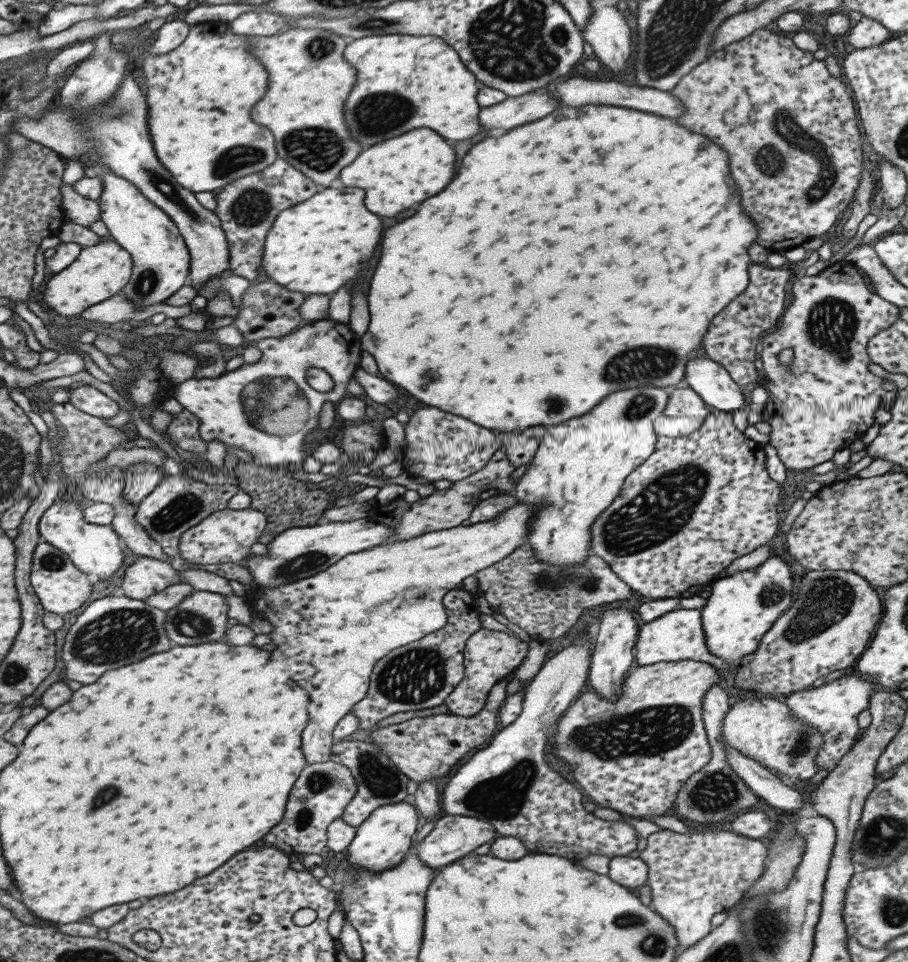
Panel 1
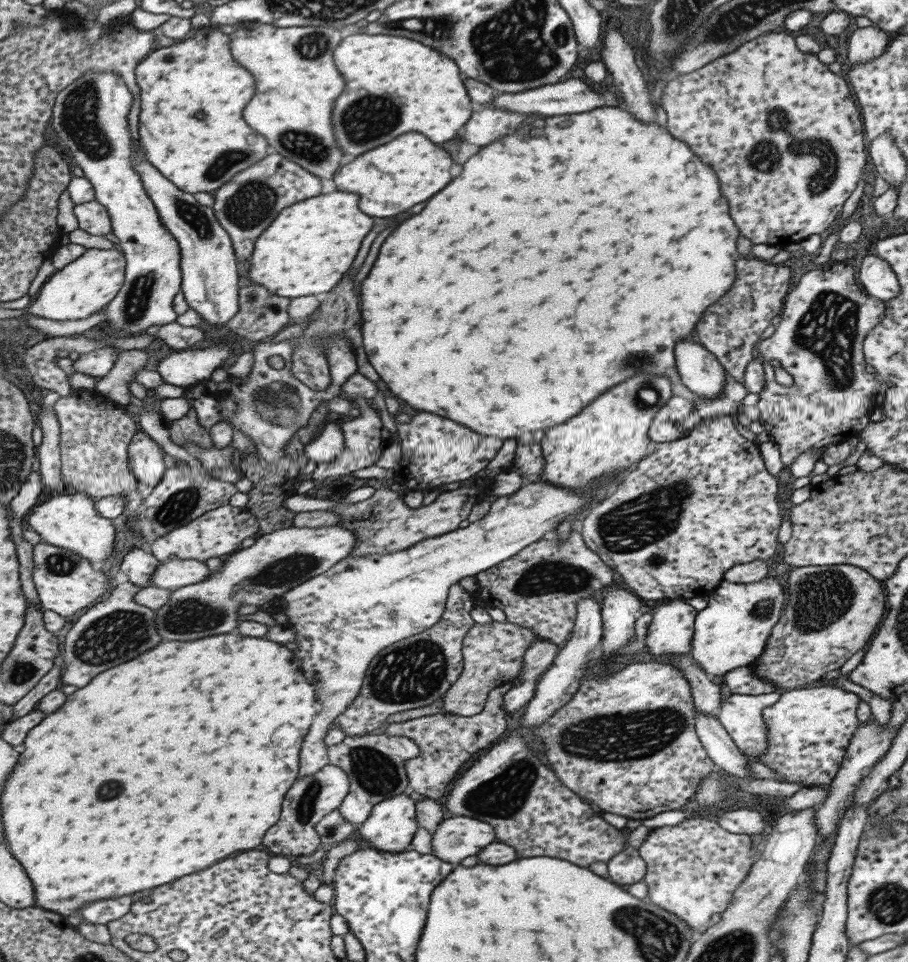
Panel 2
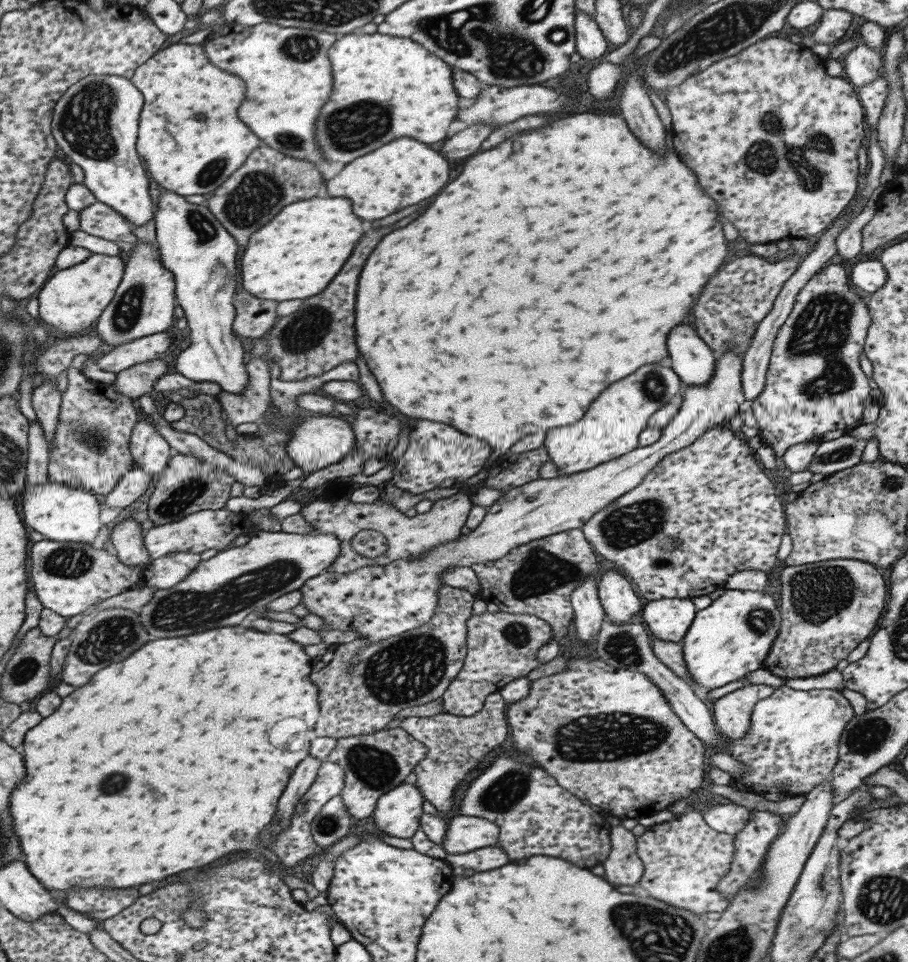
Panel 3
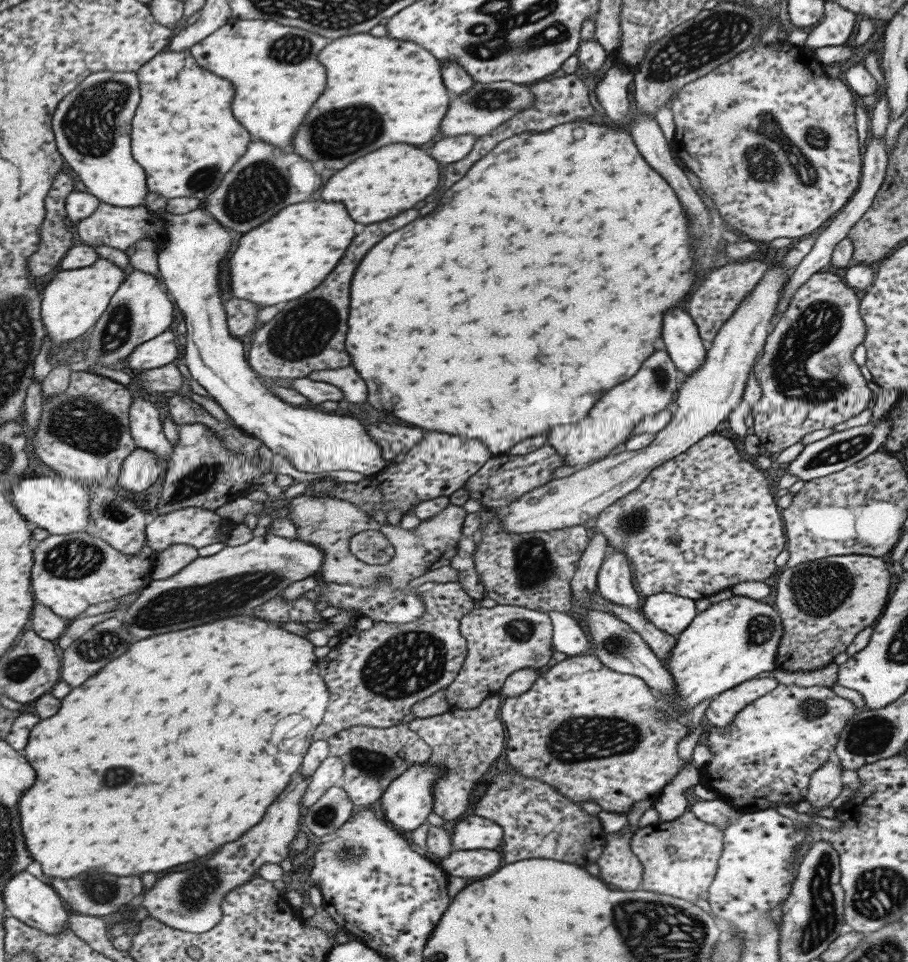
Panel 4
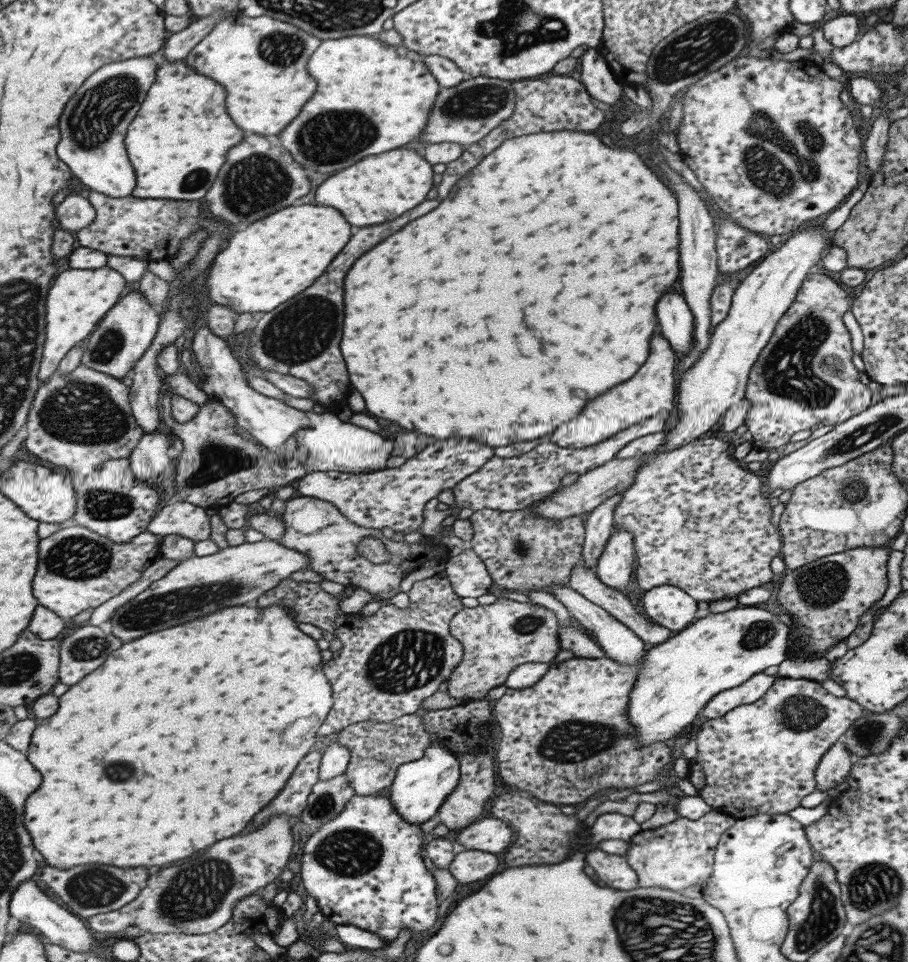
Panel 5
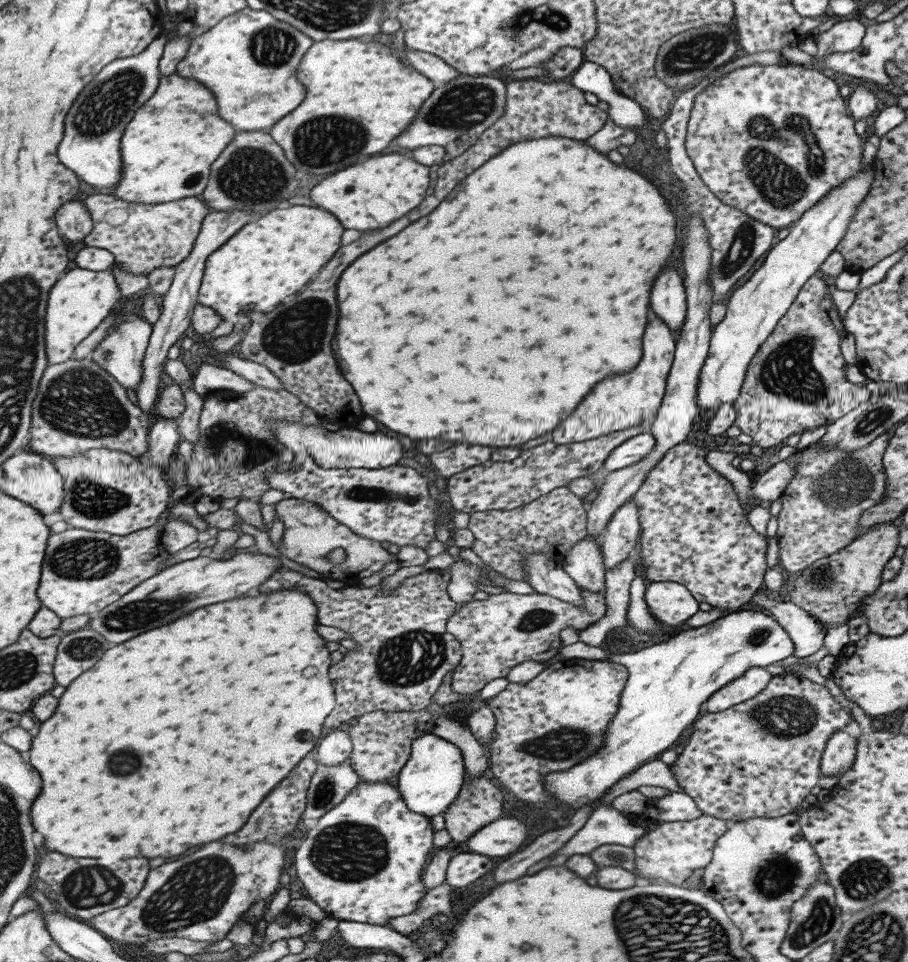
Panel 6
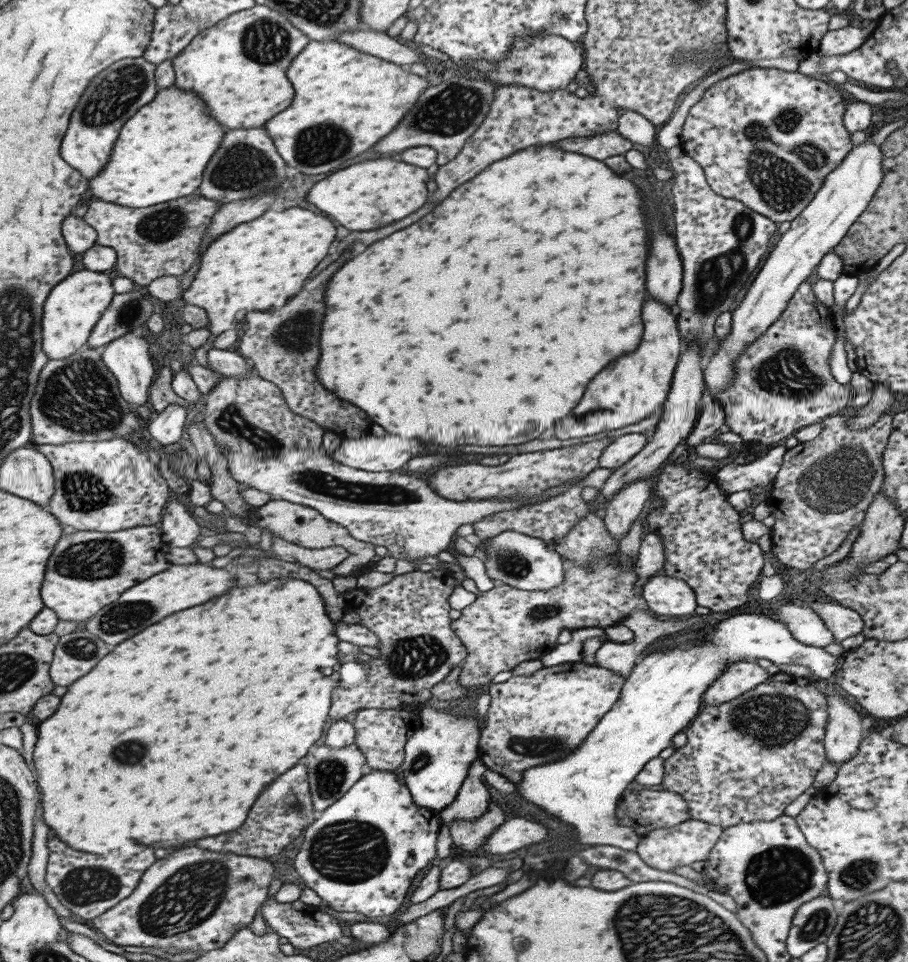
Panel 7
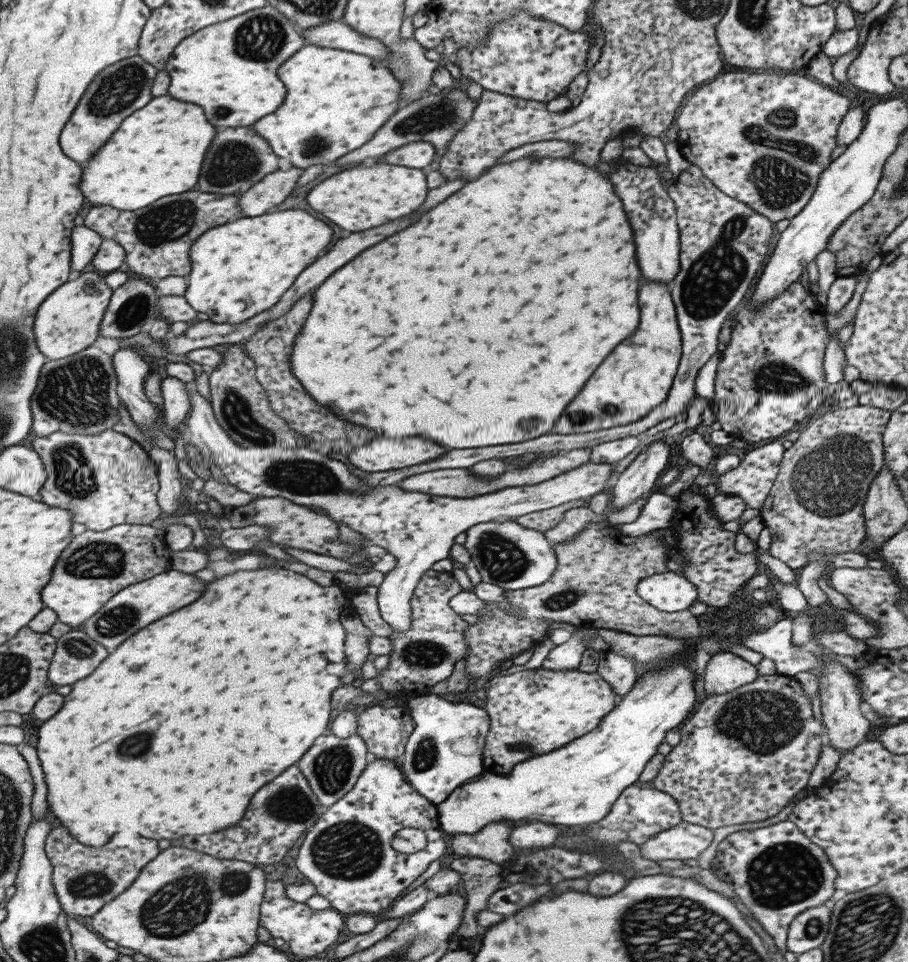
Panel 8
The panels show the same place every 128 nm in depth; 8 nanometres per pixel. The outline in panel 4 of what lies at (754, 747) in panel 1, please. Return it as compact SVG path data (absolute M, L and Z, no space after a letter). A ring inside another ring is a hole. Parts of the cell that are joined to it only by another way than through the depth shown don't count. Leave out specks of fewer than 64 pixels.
M773 677L745 680L737 686L716 694L707 705L707 720L715 727L726 727L733 717L756 698L771 692L778 682Z

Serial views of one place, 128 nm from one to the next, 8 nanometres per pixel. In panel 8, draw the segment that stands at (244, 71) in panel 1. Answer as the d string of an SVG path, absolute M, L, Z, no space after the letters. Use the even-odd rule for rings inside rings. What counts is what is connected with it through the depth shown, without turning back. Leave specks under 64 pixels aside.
M169 95L151 97L135 114L127 116L121 126L111 134L109 142L97 150L89 162L83 166L83 174L78 182L78 189L85 200L99 206L105 204L117 210L137 210L169 194L181 194L191 190L197 182L199 166L205 156L205 150L213 138L215 128L205 120L199 106L179 102Z

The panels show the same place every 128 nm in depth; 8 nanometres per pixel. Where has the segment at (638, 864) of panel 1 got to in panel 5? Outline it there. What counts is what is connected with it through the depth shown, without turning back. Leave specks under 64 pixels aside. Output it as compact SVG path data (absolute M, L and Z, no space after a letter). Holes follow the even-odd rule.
M597 848L585 852L584 862L593 868L597 880L609 888L621 891L638 886L637 876L627 864L626 857L607 854Z

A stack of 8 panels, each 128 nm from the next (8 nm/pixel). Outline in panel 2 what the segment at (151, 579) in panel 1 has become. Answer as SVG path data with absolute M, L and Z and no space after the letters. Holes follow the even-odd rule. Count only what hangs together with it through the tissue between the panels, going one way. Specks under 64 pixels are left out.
M131 547L122 558L119 568L128 576L127 580L130 583L142 589L152 585L150 576L159 563L159 560L142 551L140 547Z

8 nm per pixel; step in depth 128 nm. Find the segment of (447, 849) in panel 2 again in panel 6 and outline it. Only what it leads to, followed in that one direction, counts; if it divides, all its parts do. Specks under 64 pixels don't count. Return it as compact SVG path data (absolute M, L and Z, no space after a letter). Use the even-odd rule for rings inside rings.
M499 817L466 840L468 852L477 852L494 859L515 852L529 836L529 830L523 822L513 817Z

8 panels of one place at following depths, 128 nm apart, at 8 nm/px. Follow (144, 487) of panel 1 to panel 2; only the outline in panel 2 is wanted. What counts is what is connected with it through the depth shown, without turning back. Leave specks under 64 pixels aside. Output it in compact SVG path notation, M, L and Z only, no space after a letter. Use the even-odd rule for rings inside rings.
M143 431L136 432L129 441L126 450L128 471L141 482L154 487L166 469L165 458L159 445Z

